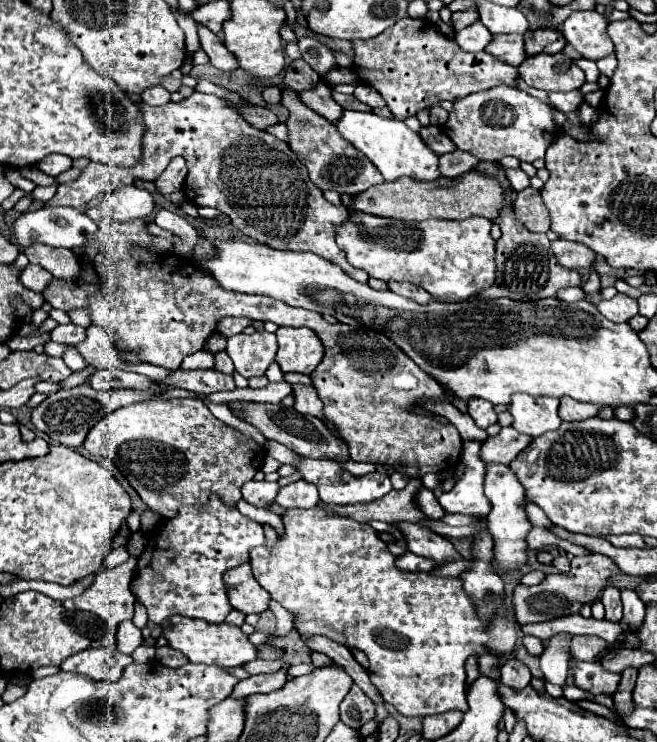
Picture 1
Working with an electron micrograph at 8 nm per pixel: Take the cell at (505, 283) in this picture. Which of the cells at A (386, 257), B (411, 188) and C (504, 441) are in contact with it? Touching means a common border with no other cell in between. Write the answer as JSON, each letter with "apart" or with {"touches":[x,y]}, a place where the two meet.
{"A":{"touches":[495,271]},"B":{"touches":[498,211]},"C":"apart"}

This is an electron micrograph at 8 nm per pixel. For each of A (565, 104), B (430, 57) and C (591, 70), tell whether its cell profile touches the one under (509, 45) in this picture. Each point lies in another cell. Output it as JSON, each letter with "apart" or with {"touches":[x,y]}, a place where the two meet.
{"A":"apart","B":{"touches":[500,59]},"C":"apart"}

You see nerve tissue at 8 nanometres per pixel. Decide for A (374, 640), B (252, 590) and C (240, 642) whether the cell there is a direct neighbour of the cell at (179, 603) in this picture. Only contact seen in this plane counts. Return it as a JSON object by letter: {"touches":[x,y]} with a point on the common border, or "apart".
{"A":{"touches":[251,549]},"B":{"touches":[224,582]},"C":{"touches":[193,618]}}

